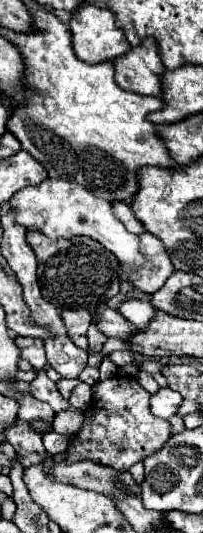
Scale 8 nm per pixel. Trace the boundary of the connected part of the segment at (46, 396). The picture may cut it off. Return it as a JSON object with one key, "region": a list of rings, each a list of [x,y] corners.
{"region":[[[37,371],[37,377],[31,381],[31,395],[39,401],[45,401],[53,407],[55,413],[71,407],[69,401],[65,401],[57,389],[57,385],[45,375],[45,371]]]}

